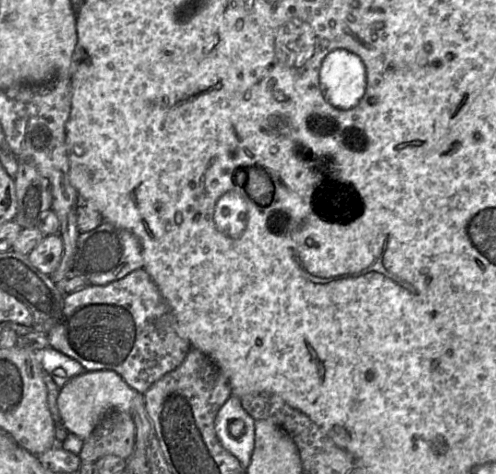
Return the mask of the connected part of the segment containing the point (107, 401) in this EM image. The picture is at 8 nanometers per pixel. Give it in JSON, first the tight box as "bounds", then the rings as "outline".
{"bounds":[57,370,136,440],"outline":[[[98,370],[85,371],[72,378],[63,388],[61,388],[57,405],[61,417],[61,424],[70,434],[86,440],[100,420],[110,411],[131,412],[133,399],[136,395],[123,378],[114,371]]]}

